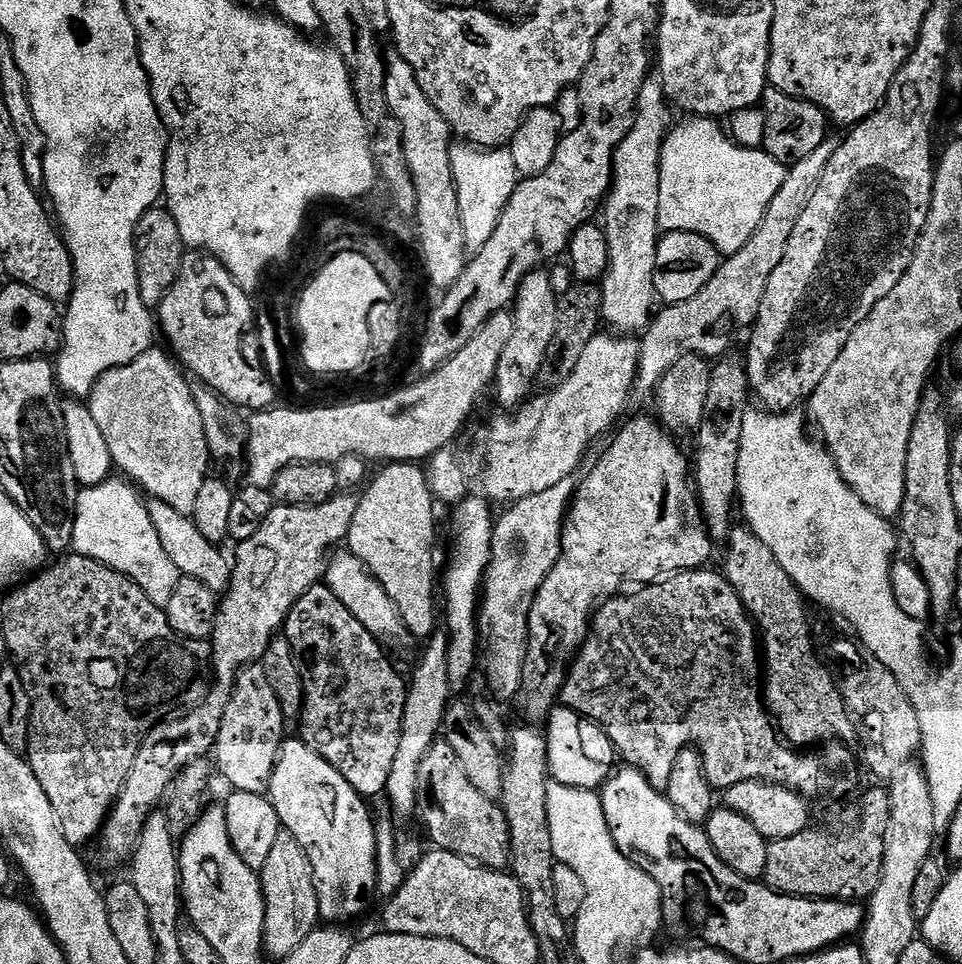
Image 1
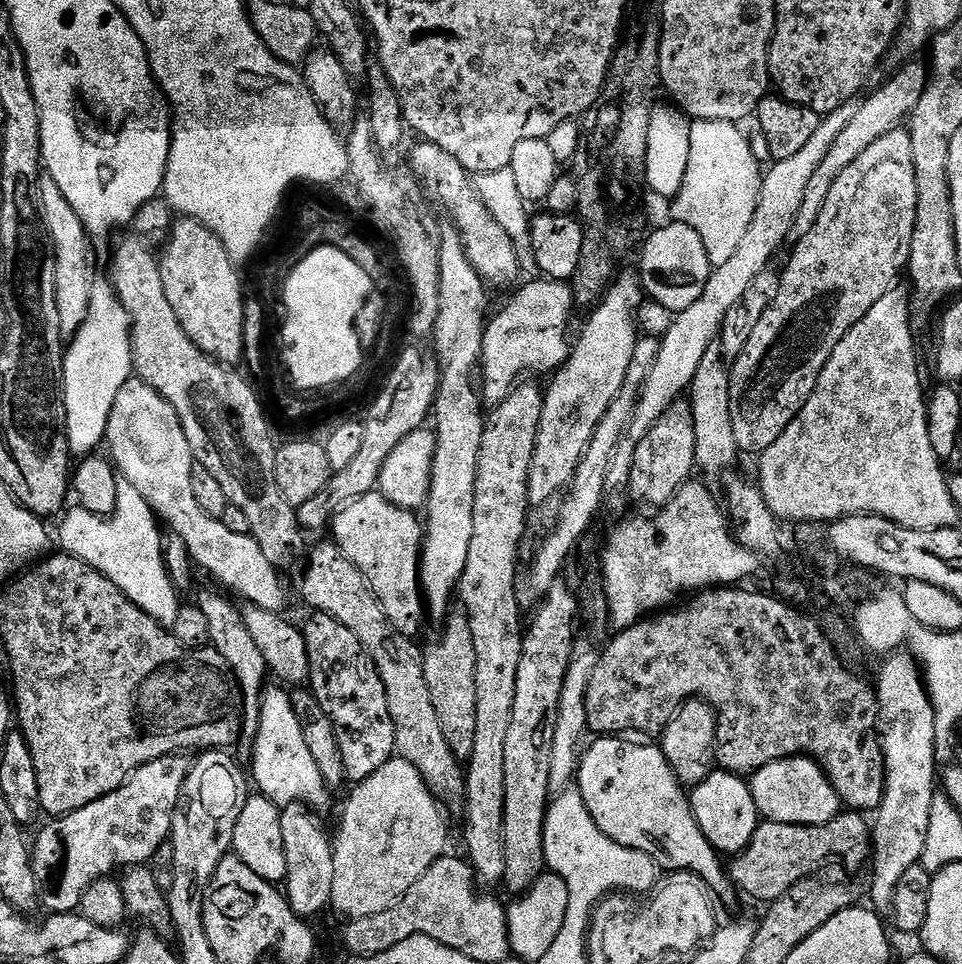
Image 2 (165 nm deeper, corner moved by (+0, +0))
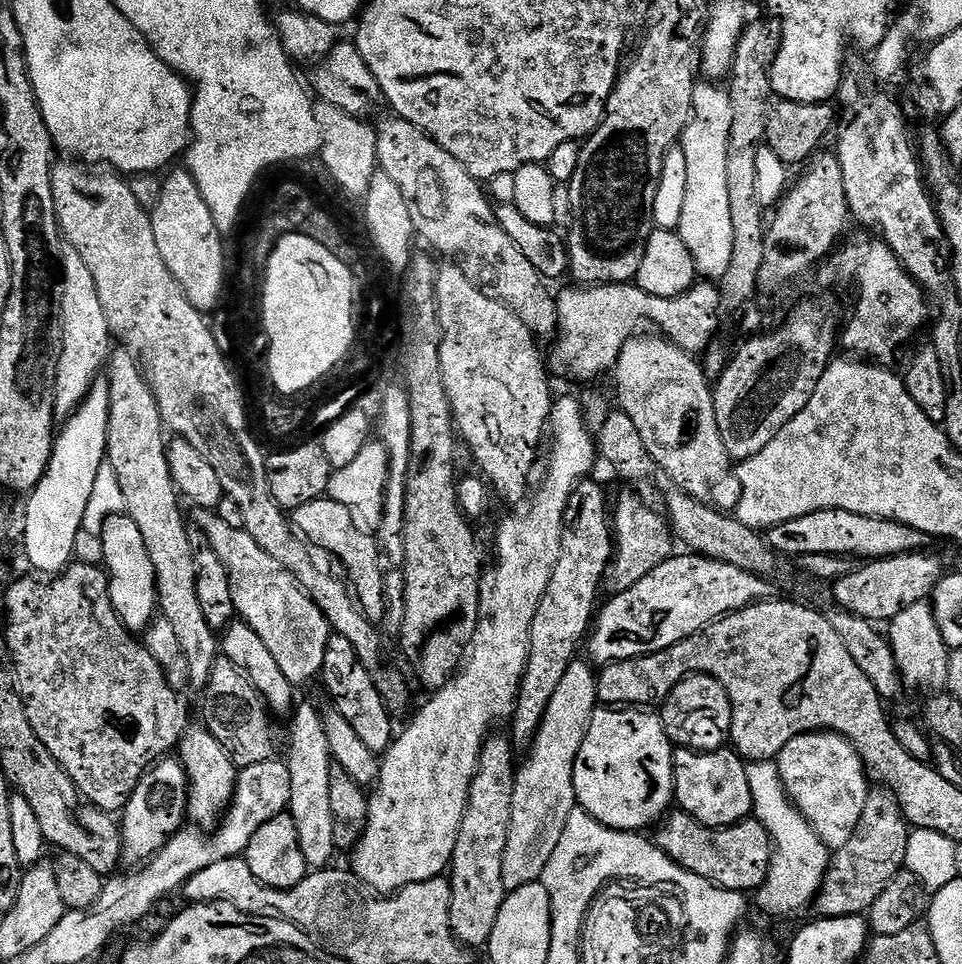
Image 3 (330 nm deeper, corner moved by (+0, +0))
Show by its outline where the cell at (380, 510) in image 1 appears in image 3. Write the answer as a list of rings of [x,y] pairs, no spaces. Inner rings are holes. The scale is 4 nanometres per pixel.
[[[327,498],[306,502],[306,506],[291,509],[290,519],[300,535],[313,548],[327,554],[333,561],[340,560],[341,566],[348,571],[346,580],[361,612],[371,624],[383,625],[388,614],[388,597],[385,565],[382,563],[382,553],[377,537],[362,534],[362,530],[354,526],[354,518],[350,518],[350,510],[346,510],[342,502],[334,502]],[[380,560],[382,565],[380,565]]]

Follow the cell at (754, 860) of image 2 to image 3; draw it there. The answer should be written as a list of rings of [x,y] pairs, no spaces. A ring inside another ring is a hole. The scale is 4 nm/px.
[[[672,810],[655,832],[654,843],[675,864],[690,874],[698,874],[698,878],[706,878],[706,882],[714,886],[731,892],[752,894],[767,880],[773,854],[772,839],[755,818],[739,820],[729,828],[707,828],[690,814]]]

